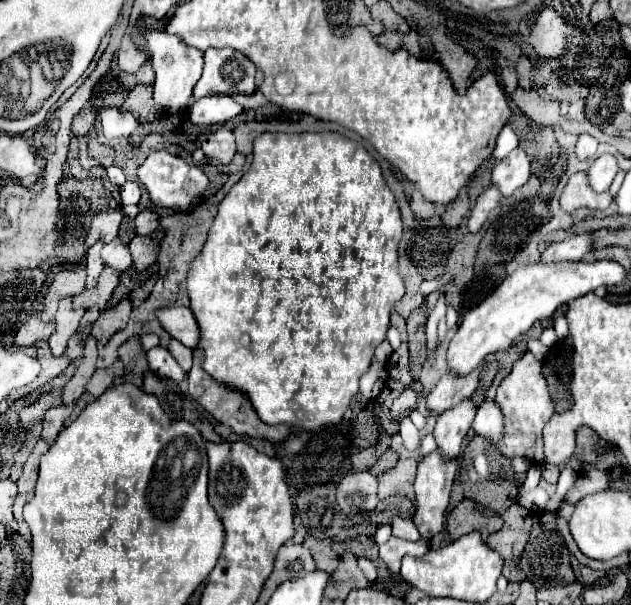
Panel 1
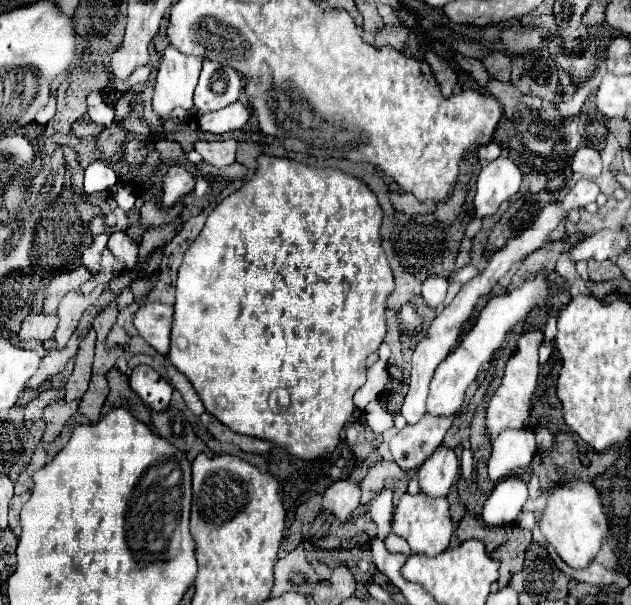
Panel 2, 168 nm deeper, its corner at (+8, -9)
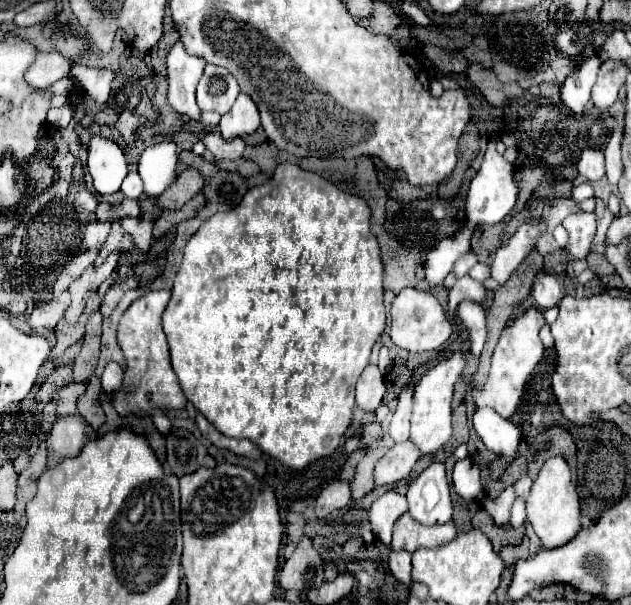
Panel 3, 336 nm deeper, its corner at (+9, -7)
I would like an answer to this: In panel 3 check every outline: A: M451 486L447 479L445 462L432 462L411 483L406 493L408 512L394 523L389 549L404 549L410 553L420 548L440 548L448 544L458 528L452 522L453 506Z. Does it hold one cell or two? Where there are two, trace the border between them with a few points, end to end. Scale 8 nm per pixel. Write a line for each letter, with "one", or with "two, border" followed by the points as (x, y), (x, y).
A: two, border (407, 512), (425, 524), (451, 521)

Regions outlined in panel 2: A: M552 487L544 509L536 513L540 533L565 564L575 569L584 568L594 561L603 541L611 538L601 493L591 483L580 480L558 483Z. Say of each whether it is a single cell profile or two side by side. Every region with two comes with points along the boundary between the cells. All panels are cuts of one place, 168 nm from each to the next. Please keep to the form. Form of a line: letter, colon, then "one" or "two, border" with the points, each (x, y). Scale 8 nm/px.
A: one

